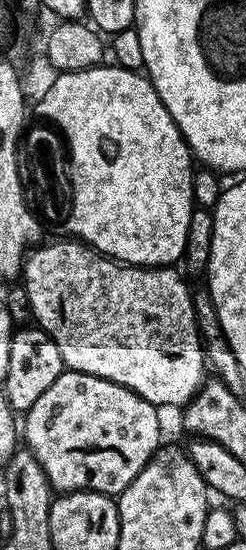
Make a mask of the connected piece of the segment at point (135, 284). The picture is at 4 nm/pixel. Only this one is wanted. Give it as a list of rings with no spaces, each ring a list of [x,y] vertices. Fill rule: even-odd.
[[[67,238],[33,248],[22,272],[31,316],[58,346],[65,368],[114,381],[155,403],[157,408],[183,408],[206,382],[205,344],[196,325],[193,288],[175,271],[175,266],[133,267],[117,263],[86,243]]]

